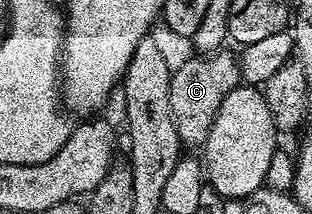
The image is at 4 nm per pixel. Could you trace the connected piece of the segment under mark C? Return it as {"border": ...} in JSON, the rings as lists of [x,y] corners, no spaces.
{"border":[[[224,48],[213,54],[194,56],[195,58],[189,59],[188,62],[174,67],[169,84],[169,108],[173,108],[173,124],[177,126],[177,136],[184,147],[200,146],[203,148],[208,145],[207,137],[213,128],[213,120],[217,120],[217,108],[221,108],[221,100],[225,100],[225,96],[229,96],[233,88],[241,85],[239,59],[234,53],[231,55],[229,51],[230,49]]]}

